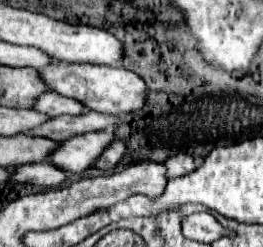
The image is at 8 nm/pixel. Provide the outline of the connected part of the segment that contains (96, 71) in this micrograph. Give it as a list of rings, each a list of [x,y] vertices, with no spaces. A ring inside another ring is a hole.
[[[54,61],[48,63],[46,67],[42,67],[40,79],[56,93],[78,99],[80,103],[84,103],[90,111],[98,111],[98,113],[110,113],[110,115],[124,115],[130,111],[136,111],[140,107],[144,107],[146,103],[146,85],[144,81],[124,69],[124,67],[106,67],[106,65],[84,65],[84,63],[64,63],[64,61]]]

